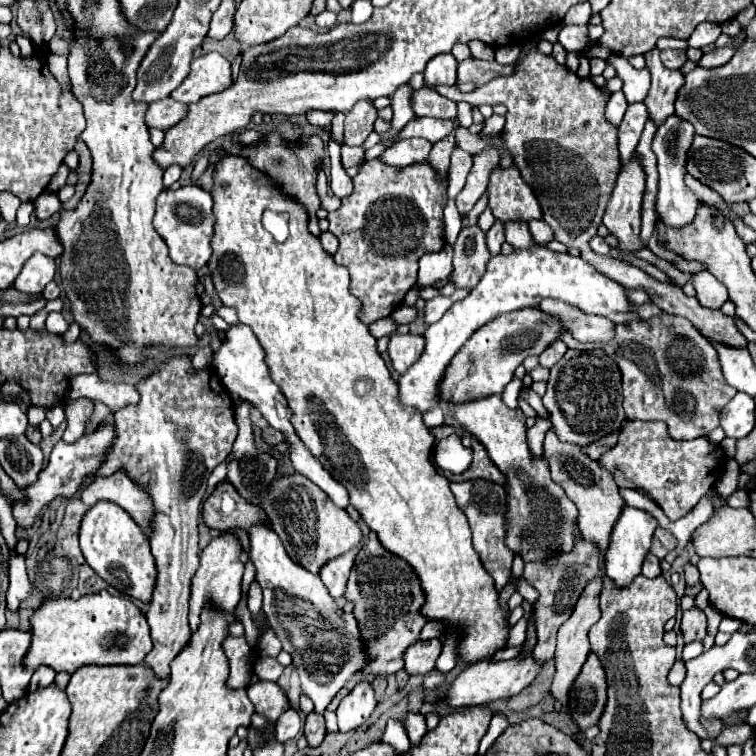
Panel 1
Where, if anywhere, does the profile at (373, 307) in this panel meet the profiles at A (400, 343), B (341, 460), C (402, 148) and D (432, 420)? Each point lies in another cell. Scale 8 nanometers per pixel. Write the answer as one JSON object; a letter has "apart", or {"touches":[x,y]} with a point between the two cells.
{"A":"apart","B":{"touches":[350,291]},"C":{"touches":[401,166]},"D":"apart"}

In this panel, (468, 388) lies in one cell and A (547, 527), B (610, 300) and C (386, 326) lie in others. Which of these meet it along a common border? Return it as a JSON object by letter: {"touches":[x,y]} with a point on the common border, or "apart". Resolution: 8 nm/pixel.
{"A":{"touches":[473,400]},"B":{"touches":[467,340]},"C":"apart"}

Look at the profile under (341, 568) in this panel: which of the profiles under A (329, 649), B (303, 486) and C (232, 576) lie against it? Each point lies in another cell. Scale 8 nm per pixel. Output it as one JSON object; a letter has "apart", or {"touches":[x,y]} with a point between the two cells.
{"A":{"touches":[327,589]},"B":{"touches":[338,555]},"C":"apart"}

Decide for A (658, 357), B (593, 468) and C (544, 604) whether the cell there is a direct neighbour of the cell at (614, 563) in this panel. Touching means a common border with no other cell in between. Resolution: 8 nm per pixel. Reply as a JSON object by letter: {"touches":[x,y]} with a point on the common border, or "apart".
{"A":"apart","B":{"touches":[613,528]},"C":{"touches":[604,565]}}

